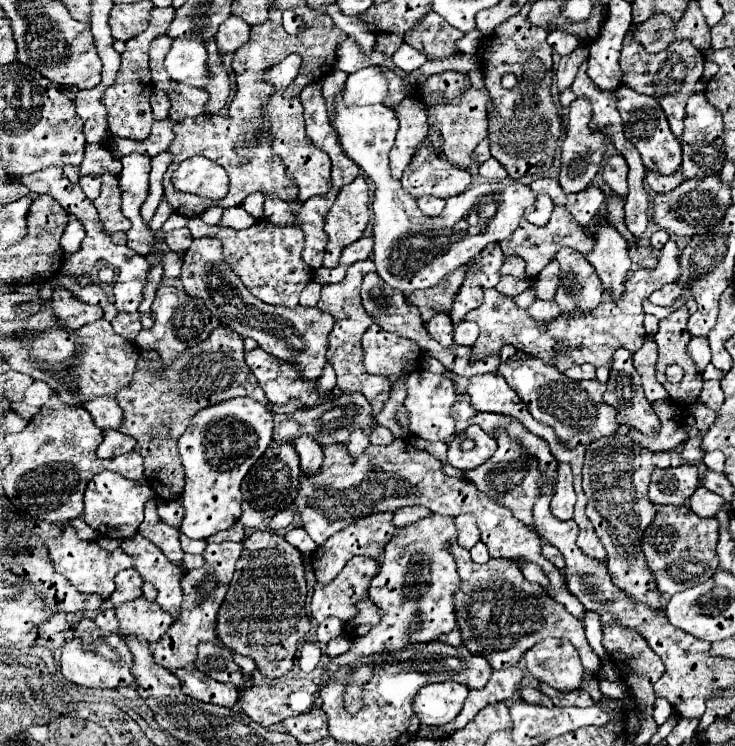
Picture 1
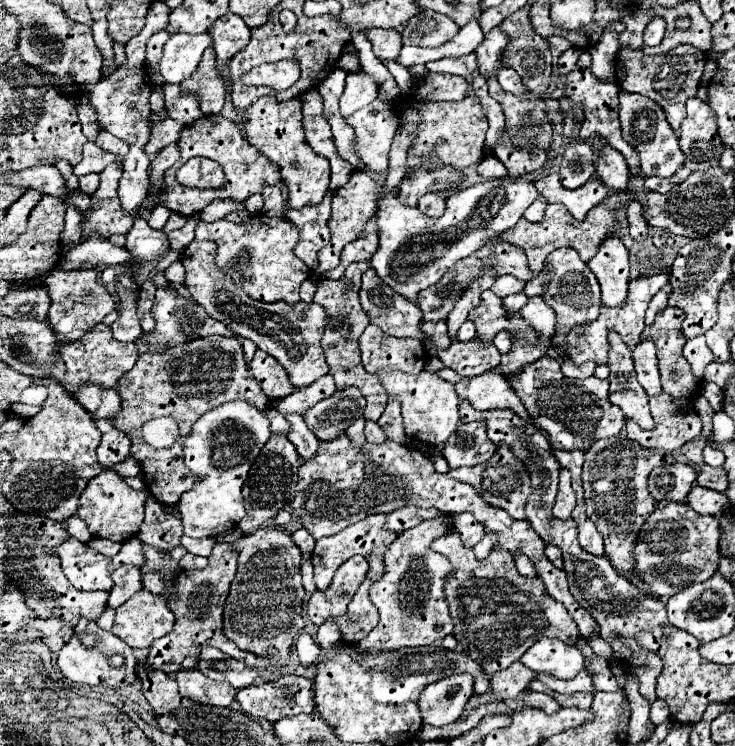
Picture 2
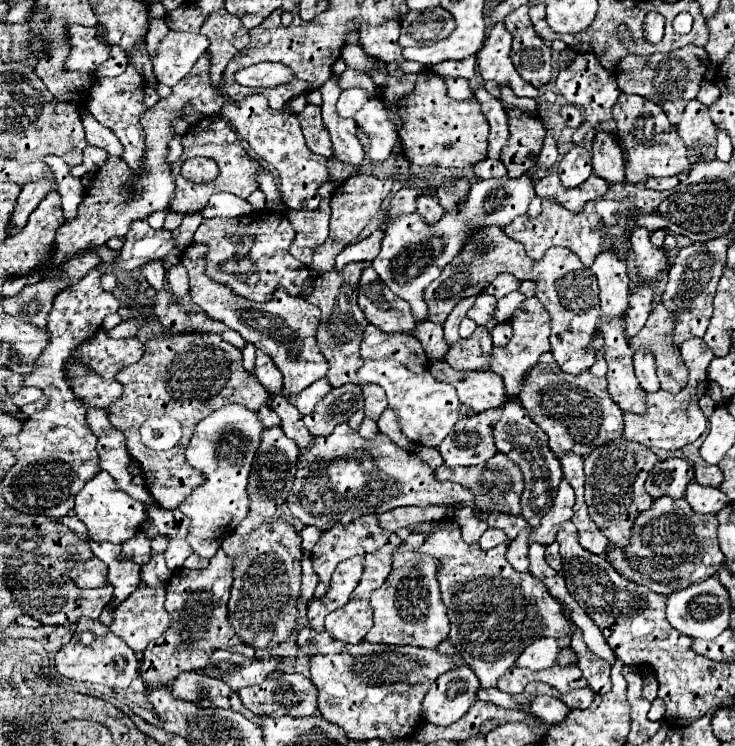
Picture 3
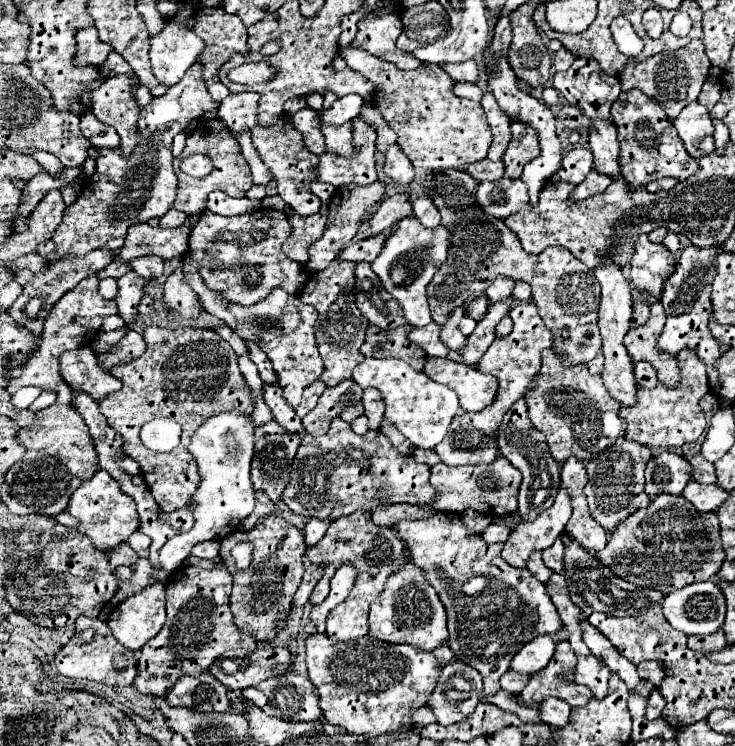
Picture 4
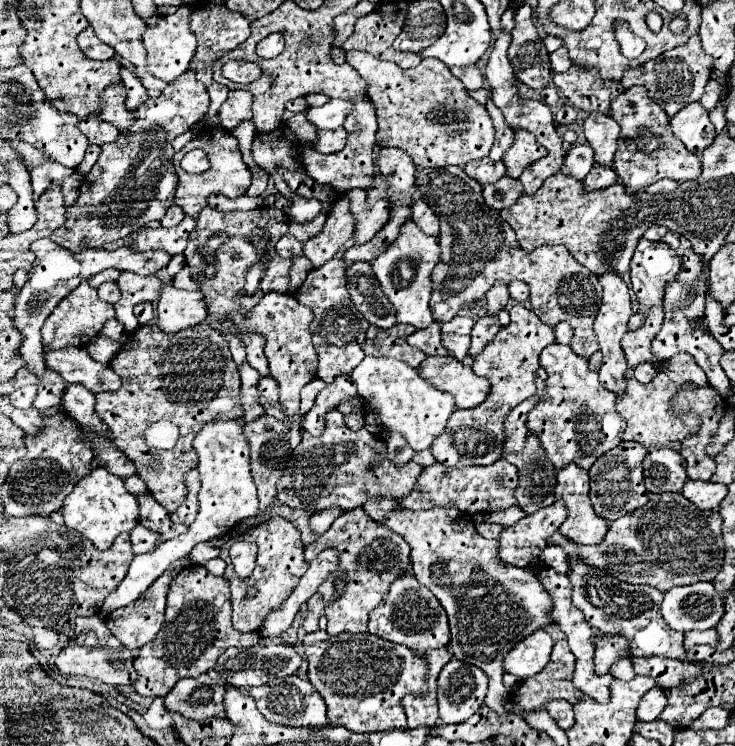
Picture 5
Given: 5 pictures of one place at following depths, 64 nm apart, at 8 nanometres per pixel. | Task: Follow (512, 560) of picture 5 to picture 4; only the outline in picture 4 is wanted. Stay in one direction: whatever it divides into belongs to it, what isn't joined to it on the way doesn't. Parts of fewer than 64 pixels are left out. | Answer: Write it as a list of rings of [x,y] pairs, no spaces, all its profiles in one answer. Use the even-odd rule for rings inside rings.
[[[560,488],[554,504],[548,510],[544,510],[536,518],[536,522],[520,522],[520,528],[516,528],[516,532],[510,532],[502,550],[504,560],[514,568],[526,568],[528,556],[536,548],[548,548],[560,536],[570,516],[570,494],[568,490]]]

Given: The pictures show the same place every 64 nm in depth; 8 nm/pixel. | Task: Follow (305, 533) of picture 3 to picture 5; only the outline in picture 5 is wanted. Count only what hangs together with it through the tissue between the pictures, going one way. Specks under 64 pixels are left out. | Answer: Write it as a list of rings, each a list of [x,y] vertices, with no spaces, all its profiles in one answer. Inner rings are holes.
[[[332,508],[332,512],[316,512],[316,514],[312,514],[310,516],[310,522],[308,522],[308,526],[310,526],[310,530],[316,534],[316,536],[320,536],[320,534],[324,534],[328,528],[330,528],[330,524],[340,516],[342,512],[336,512],[336,508]]]

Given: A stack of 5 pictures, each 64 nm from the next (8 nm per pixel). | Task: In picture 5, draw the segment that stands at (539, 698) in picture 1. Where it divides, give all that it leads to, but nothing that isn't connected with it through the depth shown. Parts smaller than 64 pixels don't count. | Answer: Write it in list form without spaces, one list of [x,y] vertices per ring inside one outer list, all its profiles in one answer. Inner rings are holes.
[[[550,700],[546,704],[546,710],[562,730],[566,730],[566,728],[570,728],[574,724],[574,710],[572,710],[570,702],[566,702],[566,700]]]

